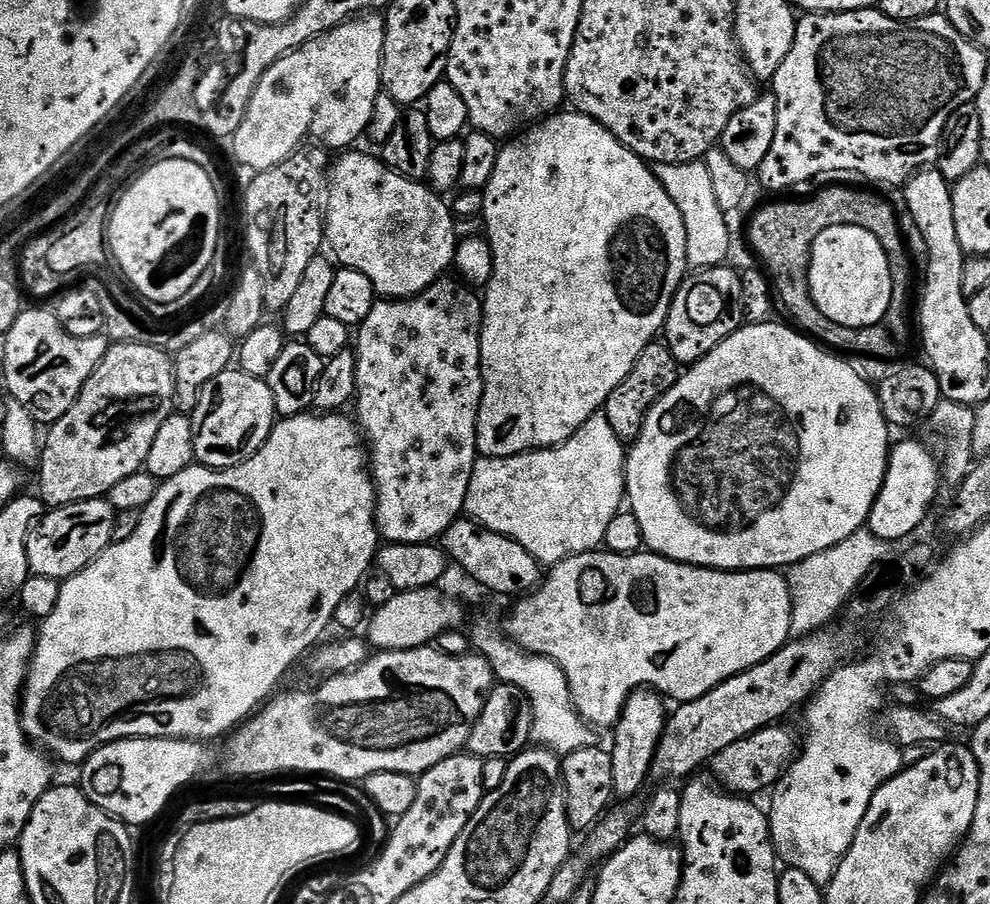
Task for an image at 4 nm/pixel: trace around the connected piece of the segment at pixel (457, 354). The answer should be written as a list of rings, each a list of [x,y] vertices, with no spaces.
[[[441,278],[432,283],[426,291],[409,300],[377,299],[370,314],[359,325],[354,336],[356,353],[356,395],[354,397],[355,419],[361,433],[370,445],[370,467],[372,480],[376,484],[376,528],[389,544],[430,544],[439,541],[440,535],[461,519],[466,502],[466,490],[470,486],[470,474],[474,470],[478,453],[476,450],[476,423],[482,402],[482,374],[480,373],[480,331],[484,321],[484,306],[481,297],[459,279]]]

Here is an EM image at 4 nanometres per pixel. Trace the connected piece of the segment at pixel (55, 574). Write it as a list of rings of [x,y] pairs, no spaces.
[[[106,498],[83,500],[77,504],[63,504],[61,508],[52,508],[44,513],[35,527],[28,533],[29,570],[33,576],[45,576],[61,582],[78,574],[92,560],[97,560],[108,545],[113,543],[112,535],[118,513]]]

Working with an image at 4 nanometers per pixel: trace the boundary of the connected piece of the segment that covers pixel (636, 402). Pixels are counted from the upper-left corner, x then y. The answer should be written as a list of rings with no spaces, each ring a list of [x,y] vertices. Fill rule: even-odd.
[[[653,342],[642,350],[638,362],[634,362],[634,370],[626,374],[626,378],[616,387],[614,394],[604,403],[602,414],[610,422],[614,434],[626,446],[635,444],[642,434],[642,426],[646,422],[648,412],[675,386],[682,375],[682,366],[670,354],[667,344]]]

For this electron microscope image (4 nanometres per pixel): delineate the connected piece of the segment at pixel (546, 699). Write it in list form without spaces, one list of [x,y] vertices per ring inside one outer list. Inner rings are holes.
[[[480,628],[474,635],[474,648],[488,661],[499,683],[518,686],[518,690],[526,694],[532,707],[532,740],[557,754],[593,747],[597,743],[597,733],[588,721],[580,717],[579,710],[574,706],[568,679],[560,665],[554,660],[547,660],[545,656],[534,656],[503,635],[500,636],[488,636],[487,630]]]

